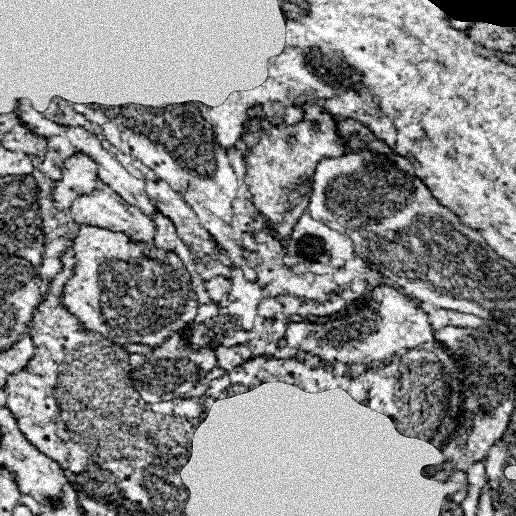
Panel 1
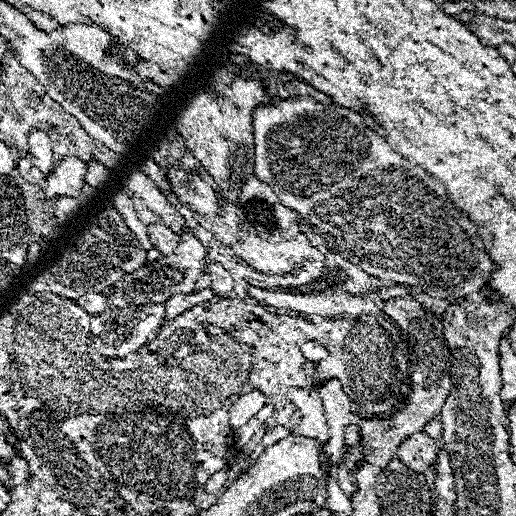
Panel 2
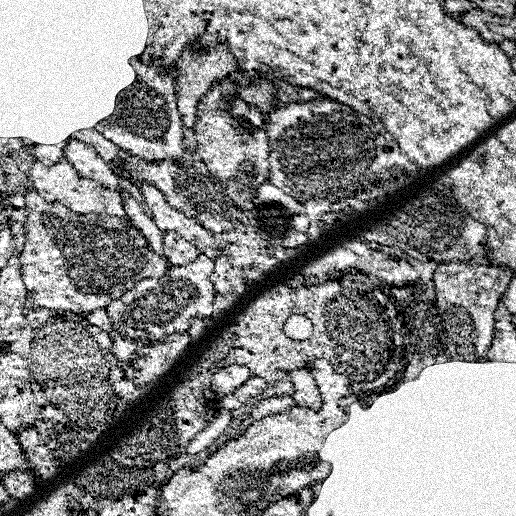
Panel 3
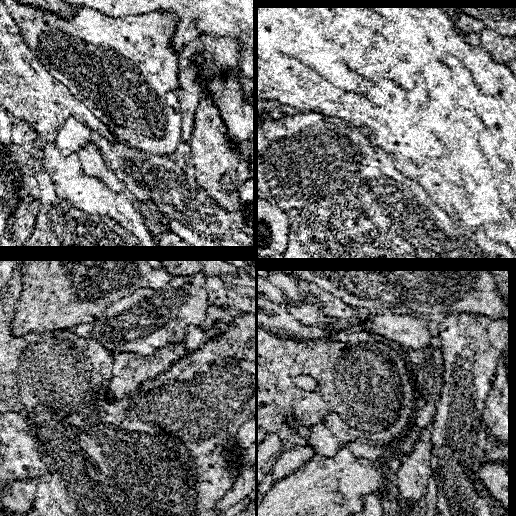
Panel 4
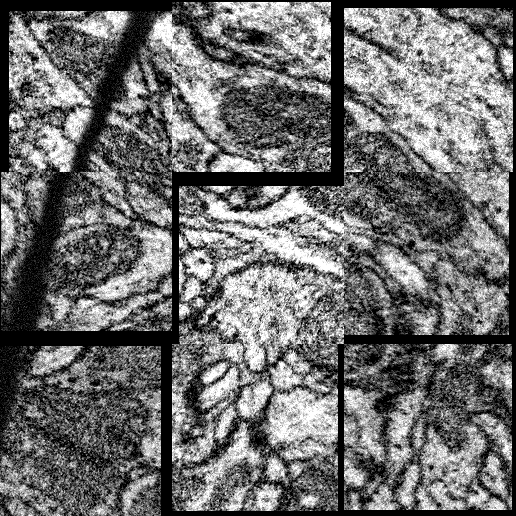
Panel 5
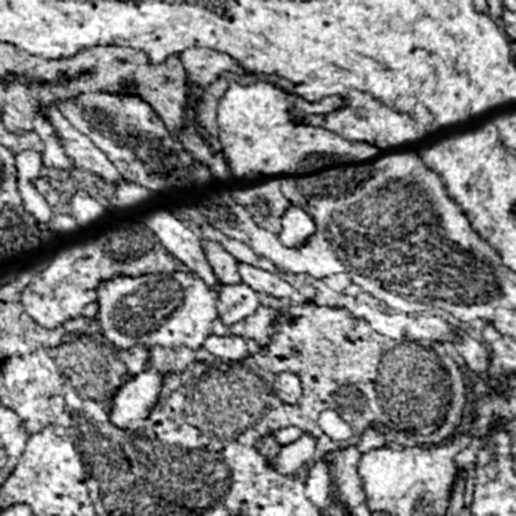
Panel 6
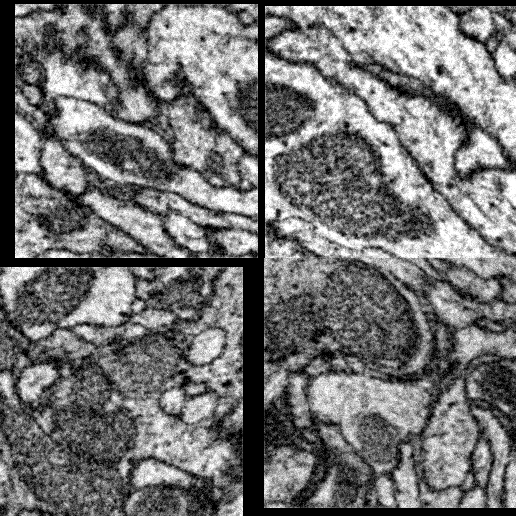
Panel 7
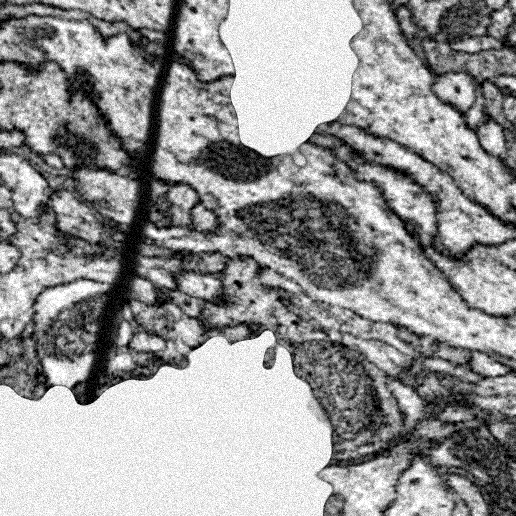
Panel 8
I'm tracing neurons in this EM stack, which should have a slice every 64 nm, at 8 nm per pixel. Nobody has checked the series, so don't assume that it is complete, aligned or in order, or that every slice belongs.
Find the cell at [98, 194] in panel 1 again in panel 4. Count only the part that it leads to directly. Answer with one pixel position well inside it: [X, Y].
[68, 174]

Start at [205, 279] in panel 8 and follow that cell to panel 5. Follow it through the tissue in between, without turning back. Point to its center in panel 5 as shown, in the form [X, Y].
[197, 238]

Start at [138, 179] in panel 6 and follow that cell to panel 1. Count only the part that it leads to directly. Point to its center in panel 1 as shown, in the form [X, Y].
[145, 117]

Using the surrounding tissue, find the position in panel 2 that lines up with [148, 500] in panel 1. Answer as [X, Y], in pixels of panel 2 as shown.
[106, 464]

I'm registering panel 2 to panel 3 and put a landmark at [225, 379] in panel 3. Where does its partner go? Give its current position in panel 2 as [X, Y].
[240, 408]

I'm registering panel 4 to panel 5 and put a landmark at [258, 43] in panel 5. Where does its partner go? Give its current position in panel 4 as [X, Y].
[292, 87]

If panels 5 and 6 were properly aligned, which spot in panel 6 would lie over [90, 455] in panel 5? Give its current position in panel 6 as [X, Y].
[185, 512]

